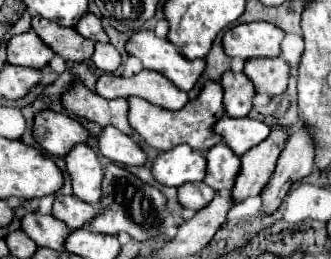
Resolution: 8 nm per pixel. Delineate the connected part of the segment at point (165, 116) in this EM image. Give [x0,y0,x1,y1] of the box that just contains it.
[128,80,224,150]

